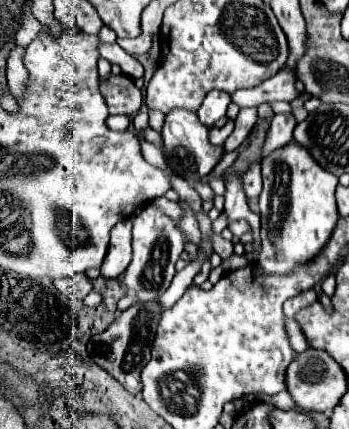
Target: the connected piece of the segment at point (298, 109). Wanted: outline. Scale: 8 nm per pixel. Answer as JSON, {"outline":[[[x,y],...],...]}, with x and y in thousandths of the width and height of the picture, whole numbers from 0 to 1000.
{"outline":[[[871,217],[851,235],[840,235],[834,240],[834,249],[840,249],[840,268],[845,268],[845,277],[851,282],[874,282],[874,273],[885,268],[885,259],[874,254],[871,238],[888,228],[883,217]]]}

